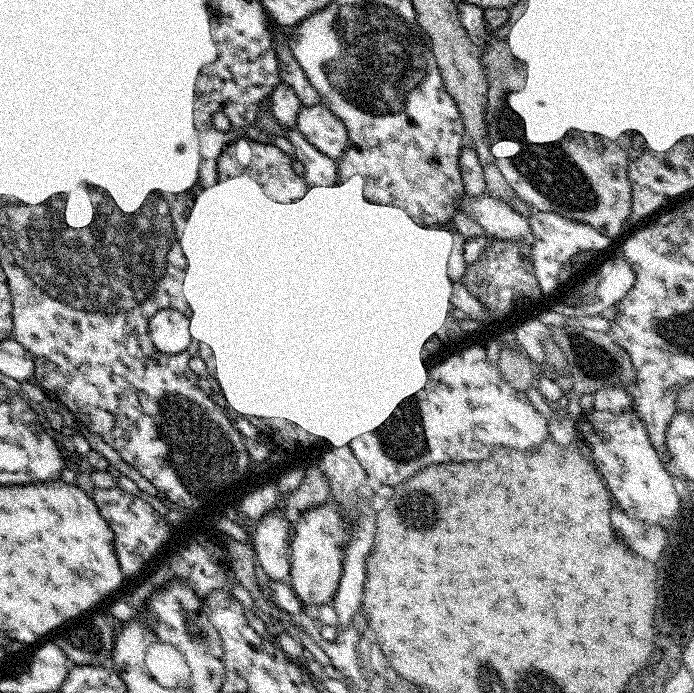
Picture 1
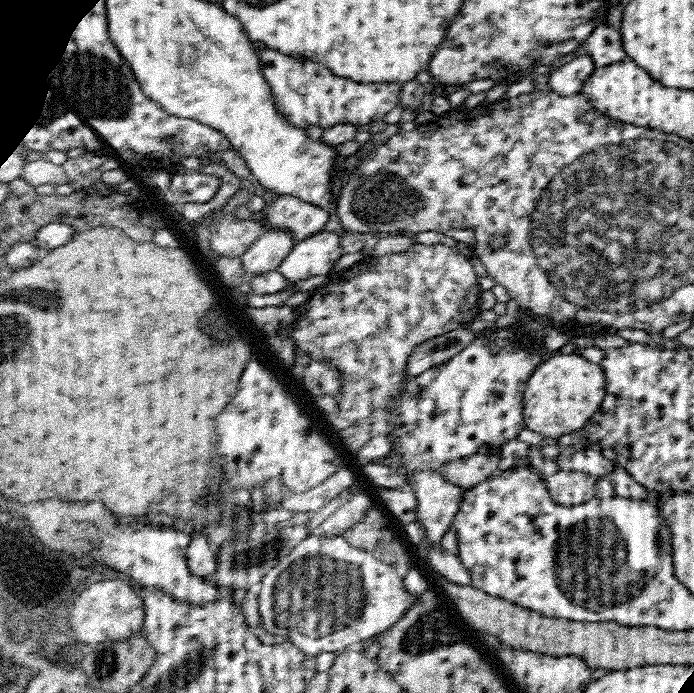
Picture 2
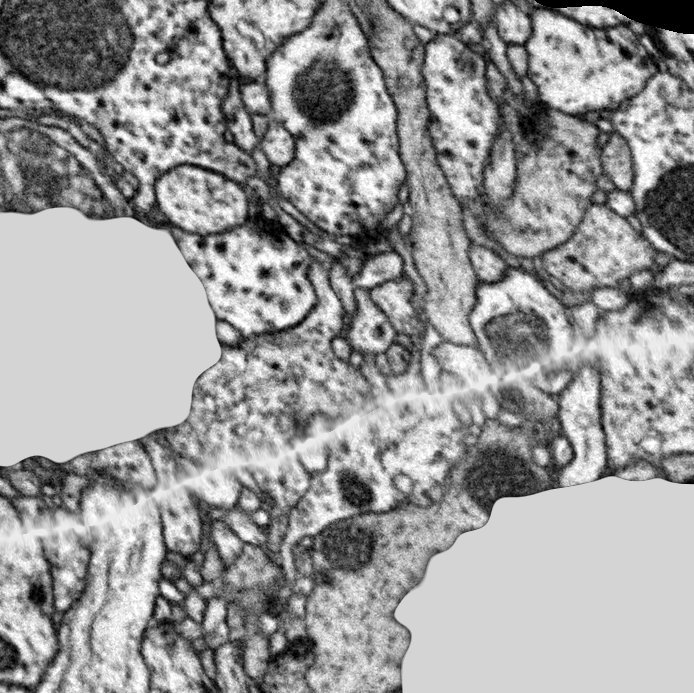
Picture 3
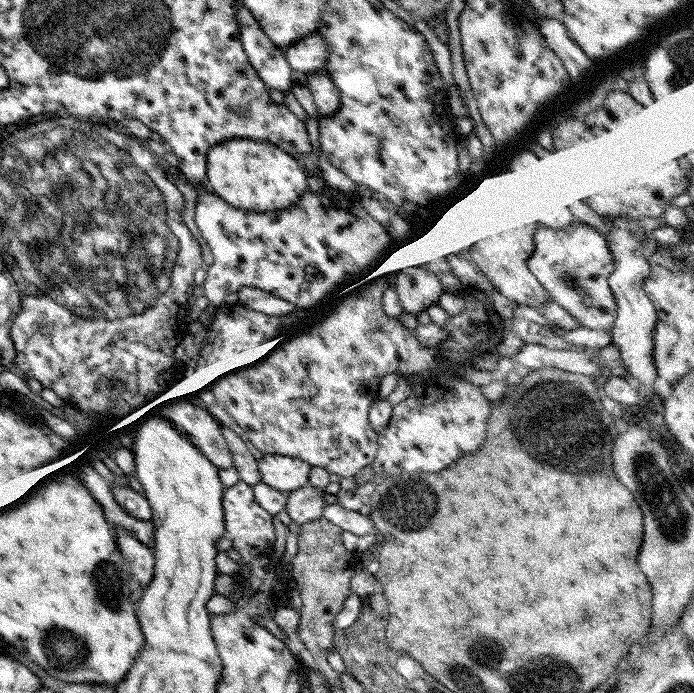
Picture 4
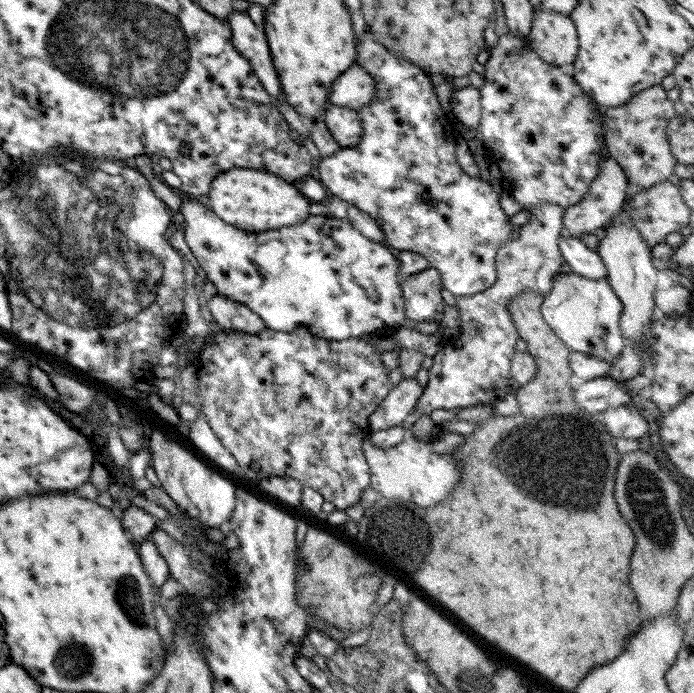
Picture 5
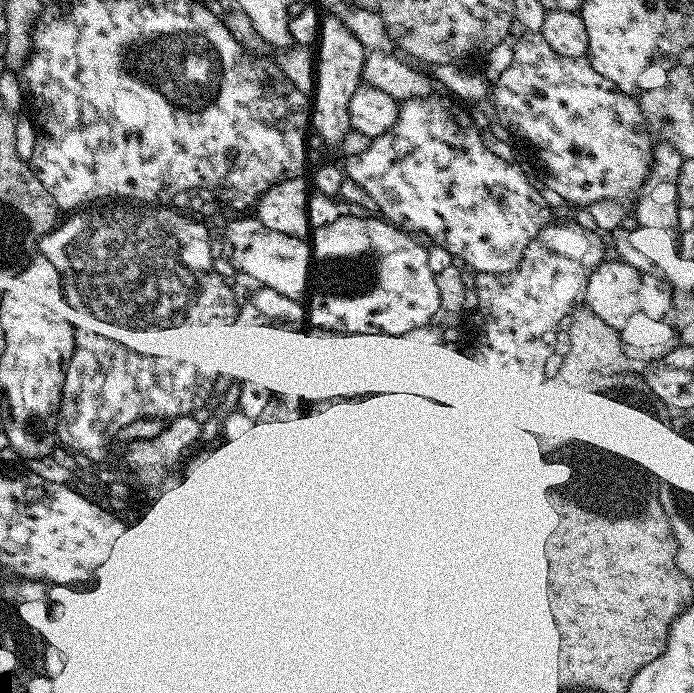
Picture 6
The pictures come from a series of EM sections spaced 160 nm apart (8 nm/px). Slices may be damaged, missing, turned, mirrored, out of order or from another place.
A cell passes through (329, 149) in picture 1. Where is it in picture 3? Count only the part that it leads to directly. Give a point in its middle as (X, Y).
(279, 145)

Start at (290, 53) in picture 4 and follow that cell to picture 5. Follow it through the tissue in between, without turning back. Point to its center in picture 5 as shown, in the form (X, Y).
(355, 89)

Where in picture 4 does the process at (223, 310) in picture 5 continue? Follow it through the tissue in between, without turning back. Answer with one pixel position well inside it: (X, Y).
(254, 298)

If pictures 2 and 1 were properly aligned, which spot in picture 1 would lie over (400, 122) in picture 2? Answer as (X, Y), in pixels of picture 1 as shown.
(126, 480)

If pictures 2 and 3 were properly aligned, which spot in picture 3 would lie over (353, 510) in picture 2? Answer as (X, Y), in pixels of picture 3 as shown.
(437, 353)

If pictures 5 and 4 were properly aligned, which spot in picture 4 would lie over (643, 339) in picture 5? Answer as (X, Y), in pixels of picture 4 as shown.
(638, 297)

